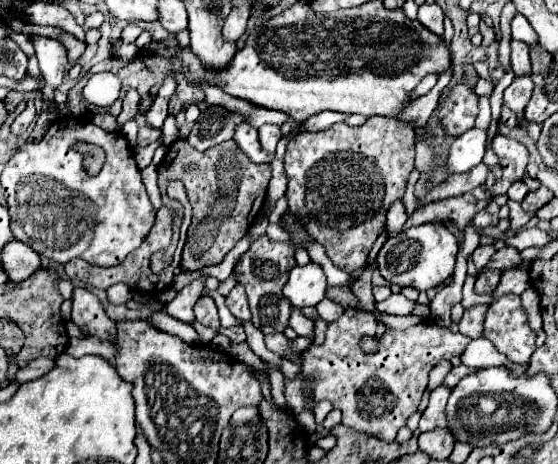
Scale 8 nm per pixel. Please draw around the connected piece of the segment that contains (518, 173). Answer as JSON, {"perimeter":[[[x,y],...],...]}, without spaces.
{"perimeter":[[[496,134],[492,150],[496,152],[498,160],[500,160],[502,176],[496,180],[492,190],[486,190],[488,200],[492,200],[494,196],[500,196],[500,194],[506,194],[506,190],[508,190],[508,186],[512,186],[512,182],[522,180],[522,176],[526,172],[526,164],[528,164],[526,146],[518,144],[512,138],[506,138],[502,134]]]}

